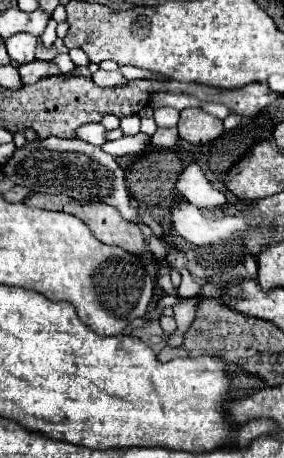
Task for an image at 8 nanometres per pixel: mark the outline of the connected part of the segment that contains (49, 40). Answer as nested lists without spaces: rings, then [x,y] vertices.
[[[49,19],[45,33],[41,33],[41,37],[39,37],[41,43],[43,43],[45,47],[51,47],[51,45],[55,43],[55,39],[57,39],[57,35],[55,35],[55,27],[57,27],[57,23],[55,23],[53,19]]]

